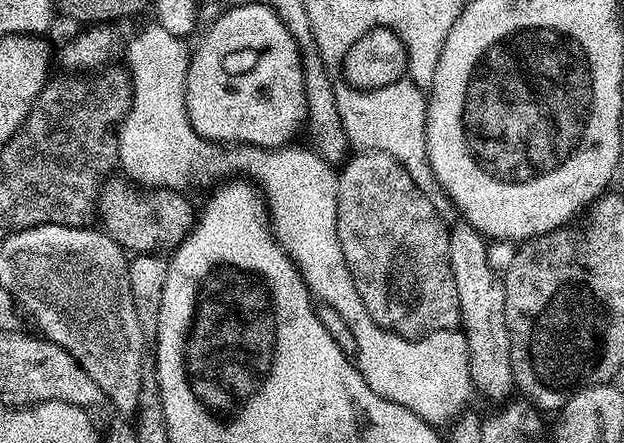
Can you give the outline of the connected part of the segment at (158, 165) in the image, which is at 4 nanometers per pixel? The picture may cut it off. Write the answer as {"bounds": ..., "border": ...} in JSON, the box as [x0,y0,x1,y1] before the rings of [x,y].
{"bounds":[118,22,473,425],"border":[[[158,22],[141,29],[128,44],[126,41],[125,68],[131,78],[131,107],[118,130],[118,167],[127,171],[126,179],[147,190],[187,190],[190,184],[207,184],[232,174],[250,178],[261,190],[275,241],[283,245],[312,297],[337,310],[352,330],[357,342],[353,359],[365,382],[369,382],[369,390],[413,410],[426,424],[450,425],[473,397],[466,336],[450,328],[420,340],[406,340],[369,318],[337,238],[336,169],[307,146],[258,148],[240,144],[222,148],[197,135],[187,117],[185,92],[179,92],[179,80],[175,80],[175,64],[189,66],[191,61],[183,60],[183,56],[191,57],[190,47],[183,52],[188,46],[184,37],[169,34]]]}

